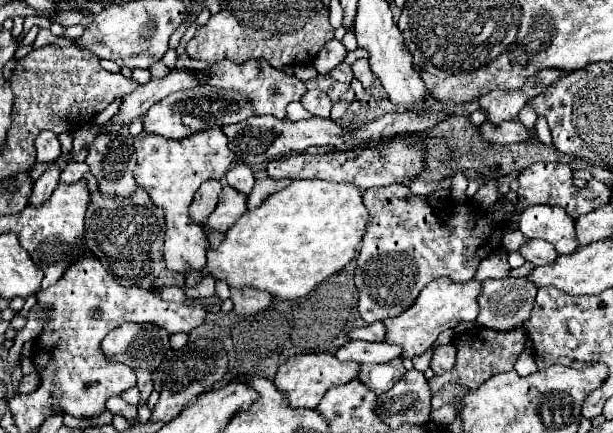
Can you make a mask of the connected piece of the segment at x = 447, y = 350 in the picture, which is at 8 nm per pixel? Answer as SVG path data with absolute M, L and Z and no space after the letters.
M449 343L433 351L431 369L435 371L435 375L441 375L445 371L451 371L455 367L455 361L457 361L457 349L453 343Z

